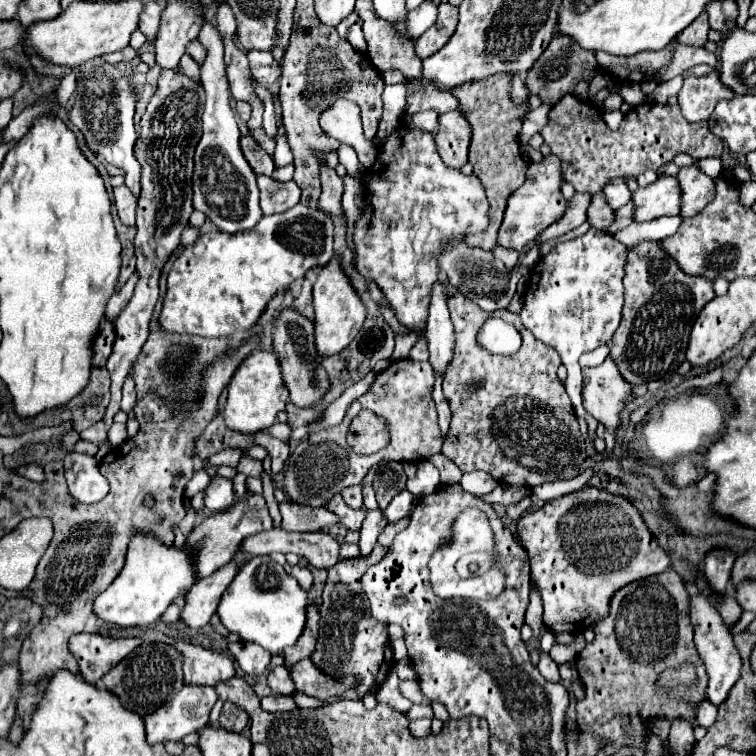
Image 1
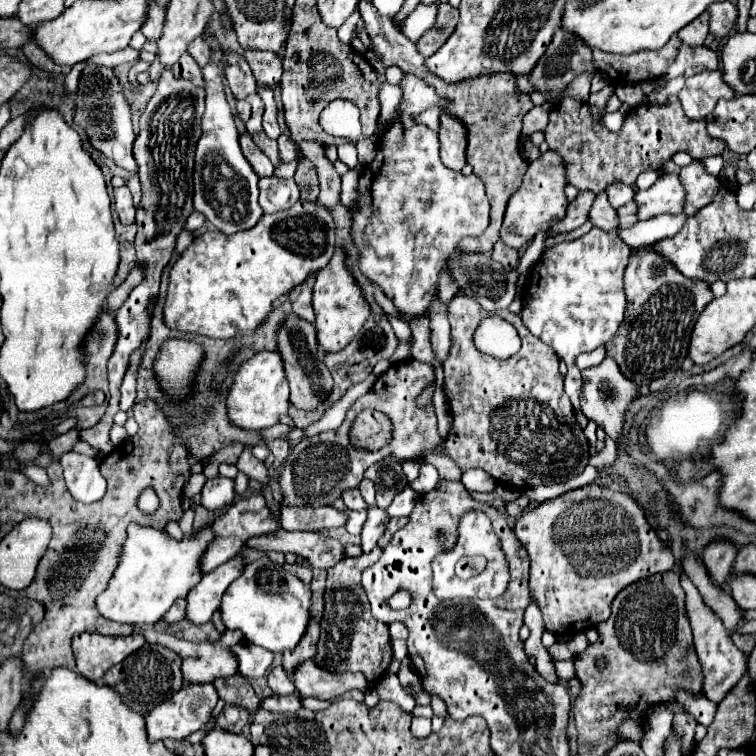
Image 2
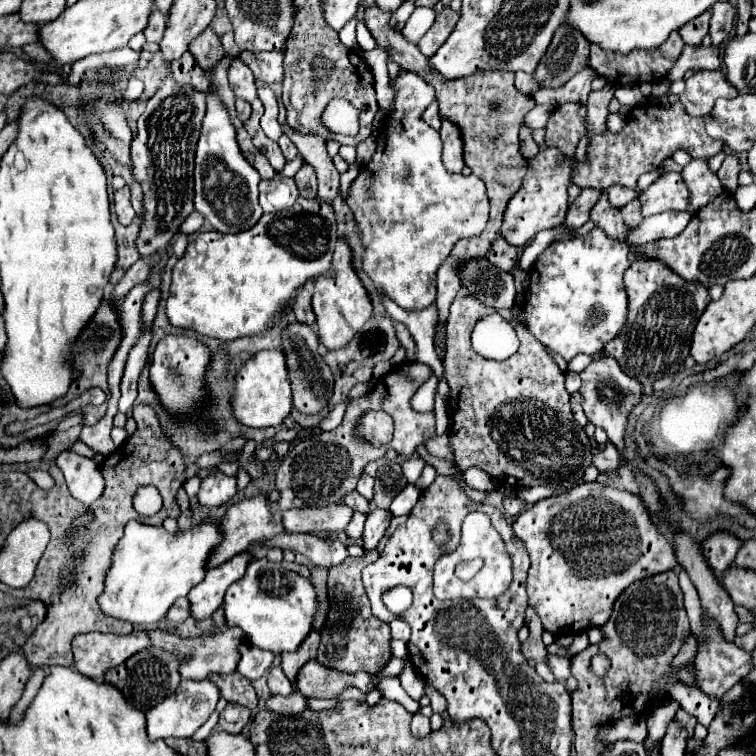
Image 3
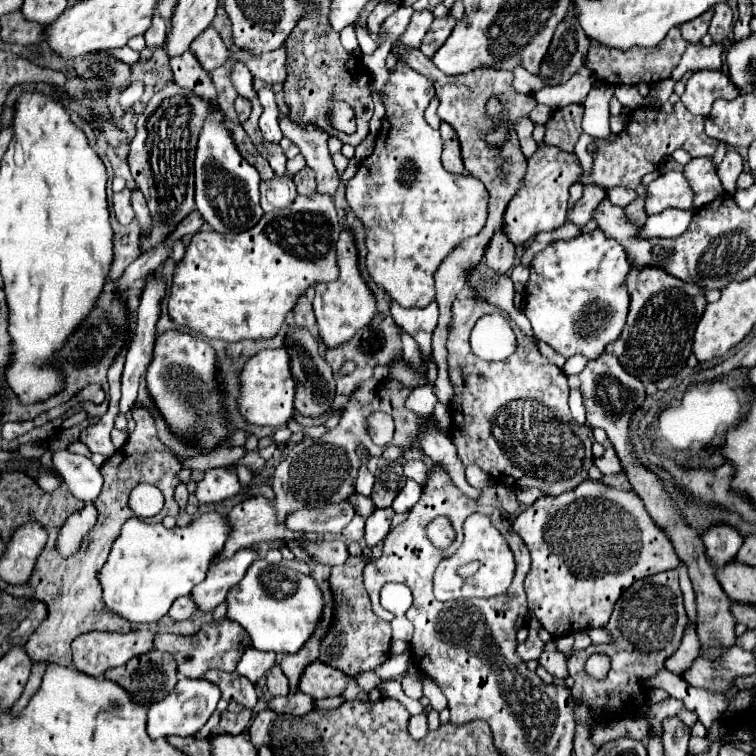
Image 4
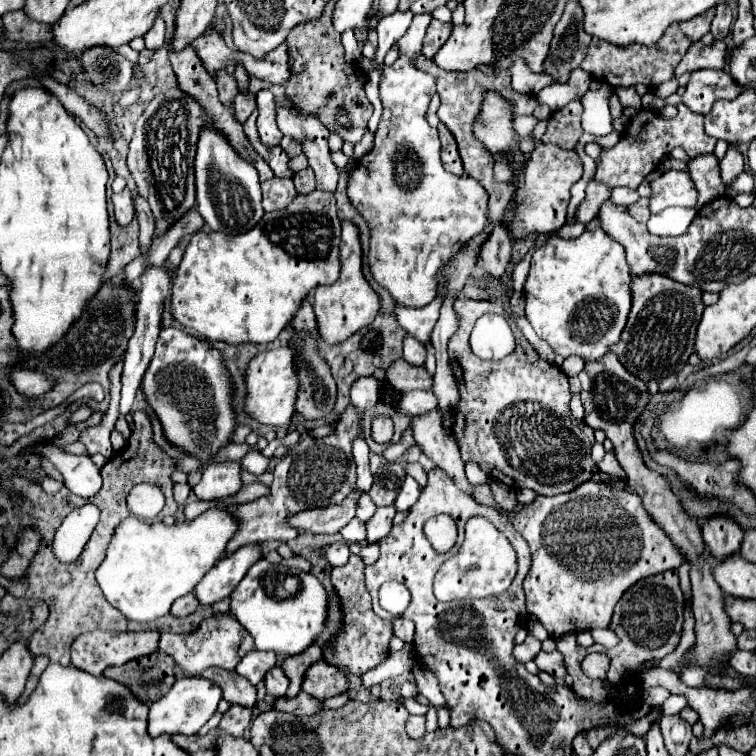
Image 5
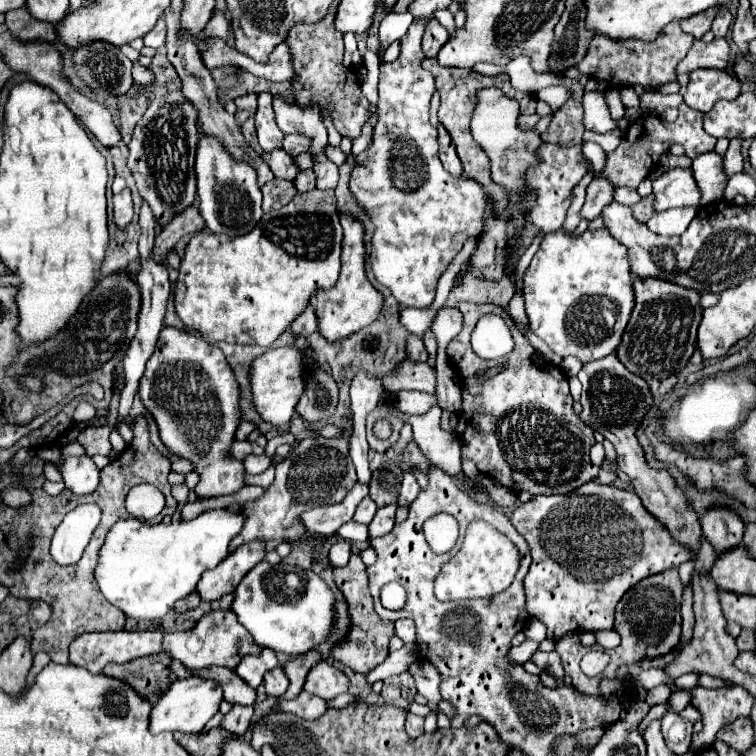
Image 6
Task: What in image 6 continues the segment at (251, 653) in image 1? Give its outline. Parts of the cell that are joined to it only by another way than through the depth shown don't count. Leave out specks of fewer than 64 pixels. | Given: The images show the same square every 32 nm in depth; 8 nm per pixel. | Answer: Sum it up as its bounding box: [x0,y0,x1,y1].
[236,650,278,688]

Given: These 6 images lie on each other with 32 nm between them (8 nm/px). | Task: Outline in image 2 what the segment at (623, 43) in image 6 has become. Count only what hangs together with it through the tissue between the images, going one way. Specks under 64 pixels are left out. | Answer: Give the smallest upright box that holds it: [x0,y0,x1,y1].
[592,36,682,84]

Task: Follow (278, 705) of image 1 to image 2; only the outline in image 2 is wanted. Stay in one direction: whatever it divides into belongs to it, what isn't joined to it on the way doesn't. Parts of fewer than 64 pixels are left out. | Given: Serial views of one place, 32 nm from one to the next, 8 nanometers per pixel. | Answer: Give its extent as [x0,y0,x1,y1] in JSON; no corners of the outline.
[262,692,302,712]

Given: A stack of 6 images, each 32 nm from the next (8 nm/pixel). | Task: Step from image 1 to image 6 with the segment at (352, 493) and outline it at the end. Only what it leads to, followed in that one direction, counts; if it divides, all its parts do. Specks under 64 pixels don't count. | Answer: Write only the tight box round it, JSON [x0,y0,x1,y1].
[354,496,376,524]

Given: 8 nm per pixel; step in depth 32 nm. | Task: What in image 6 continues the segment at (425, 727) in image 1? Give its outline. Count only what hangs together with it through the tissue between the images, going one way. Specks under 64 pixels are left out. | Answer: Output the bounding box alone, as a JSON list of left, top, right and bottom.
[406,714,424,738]

